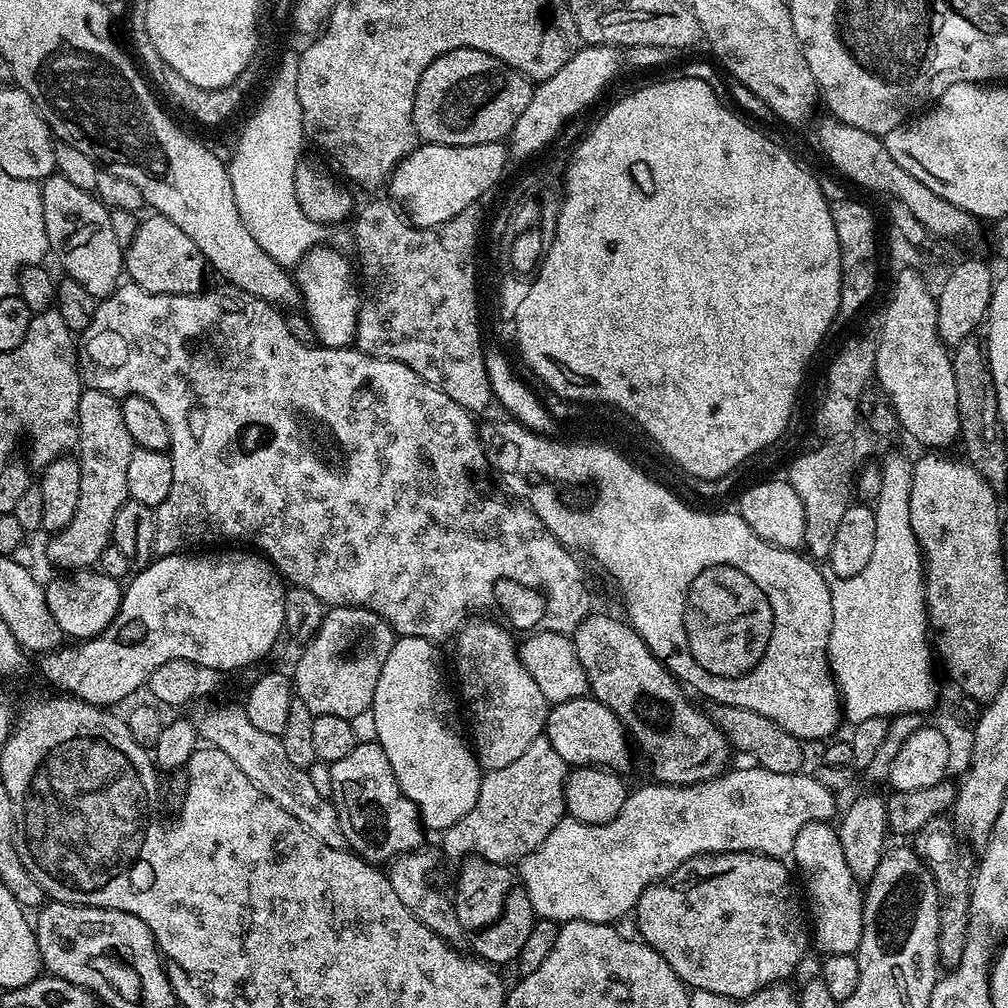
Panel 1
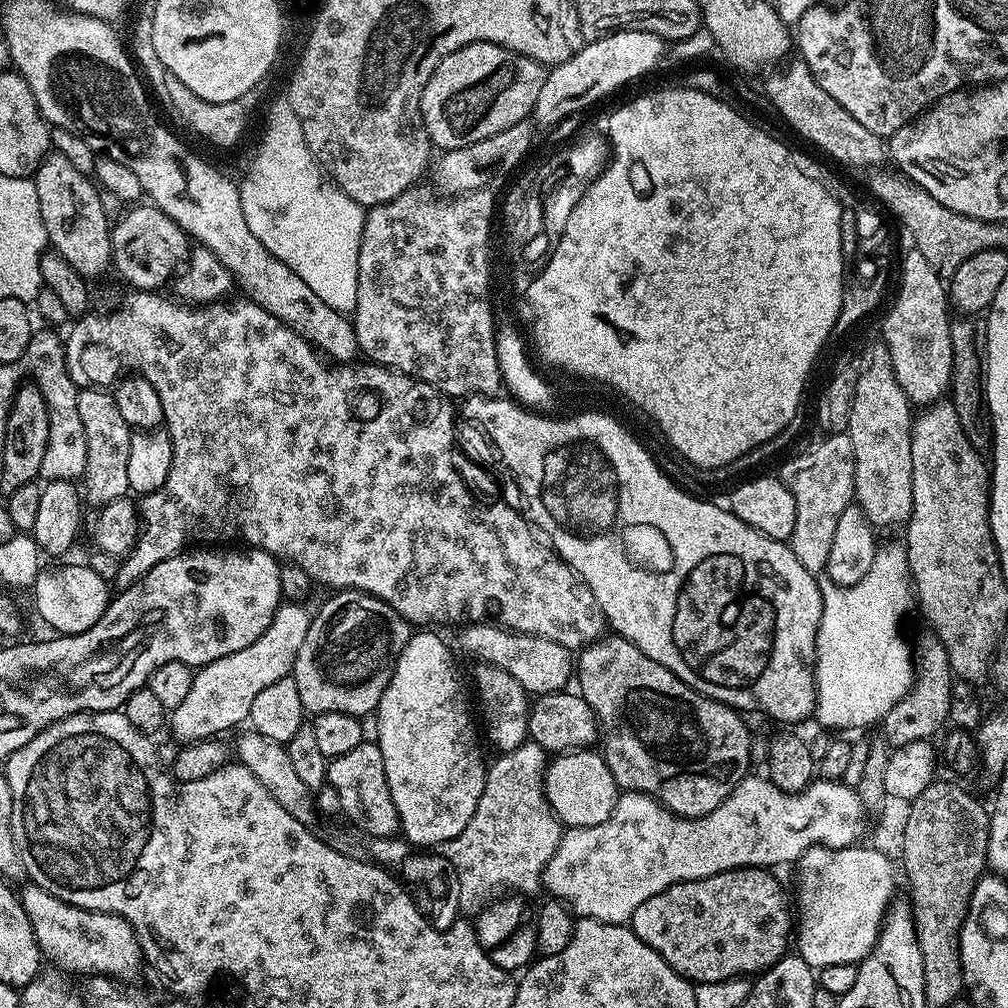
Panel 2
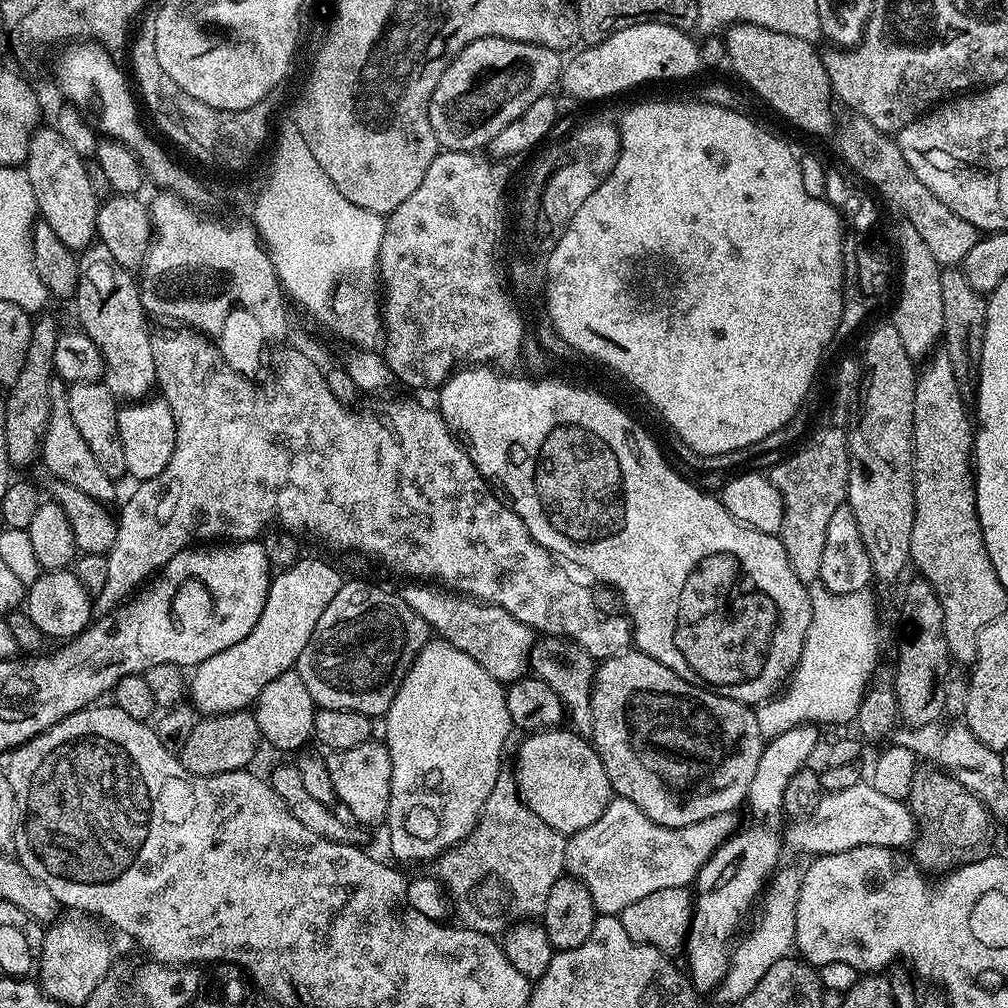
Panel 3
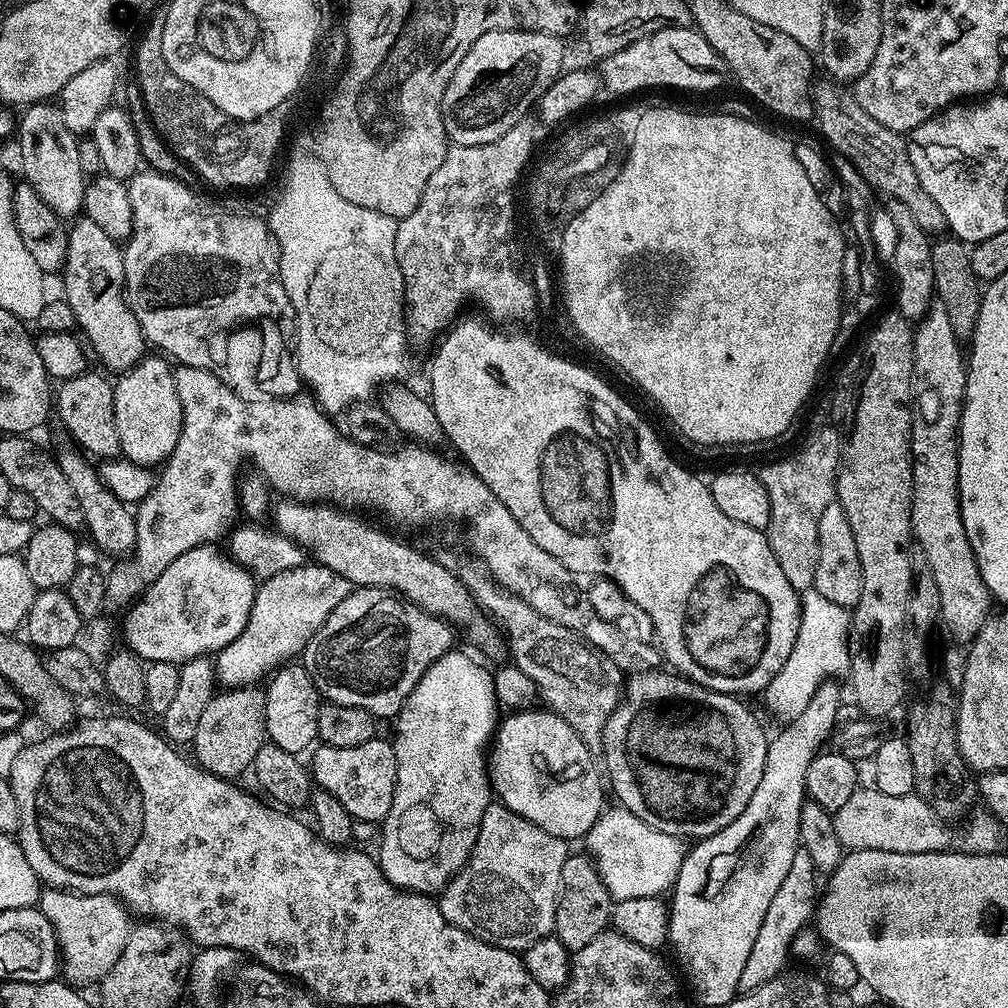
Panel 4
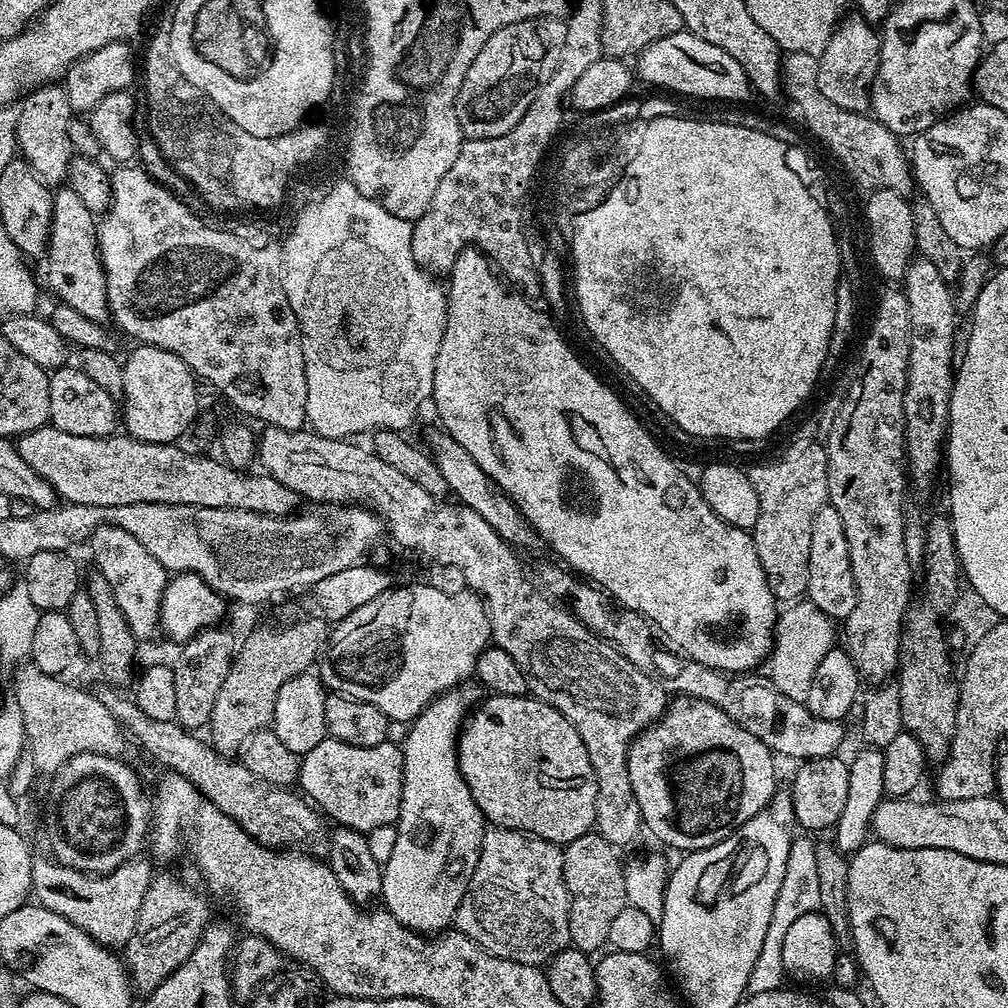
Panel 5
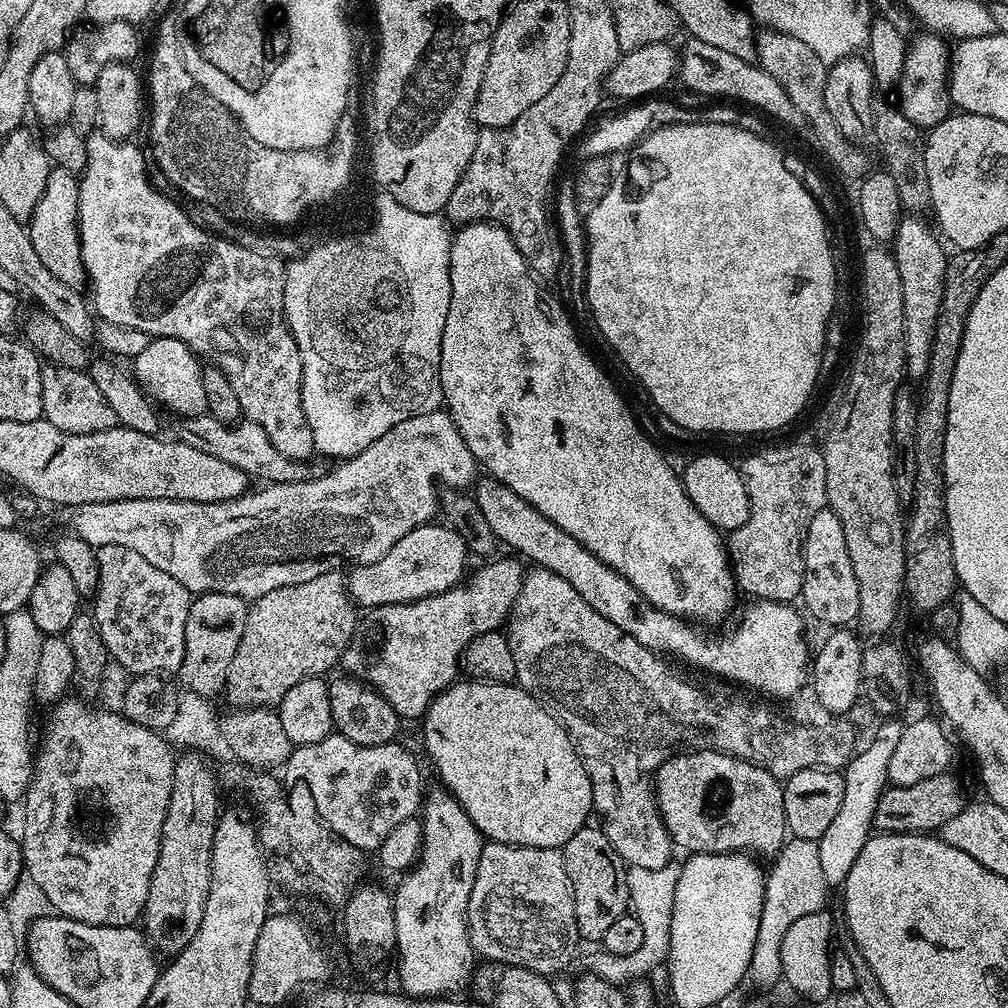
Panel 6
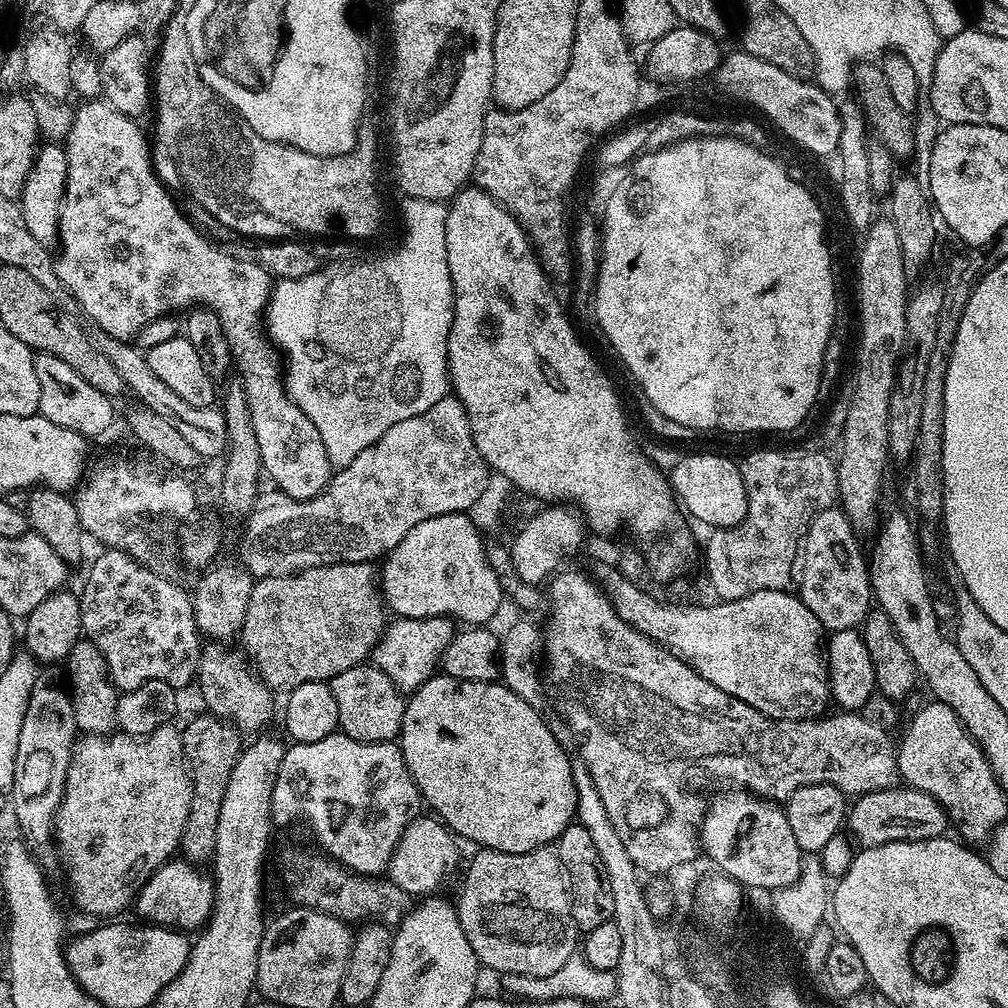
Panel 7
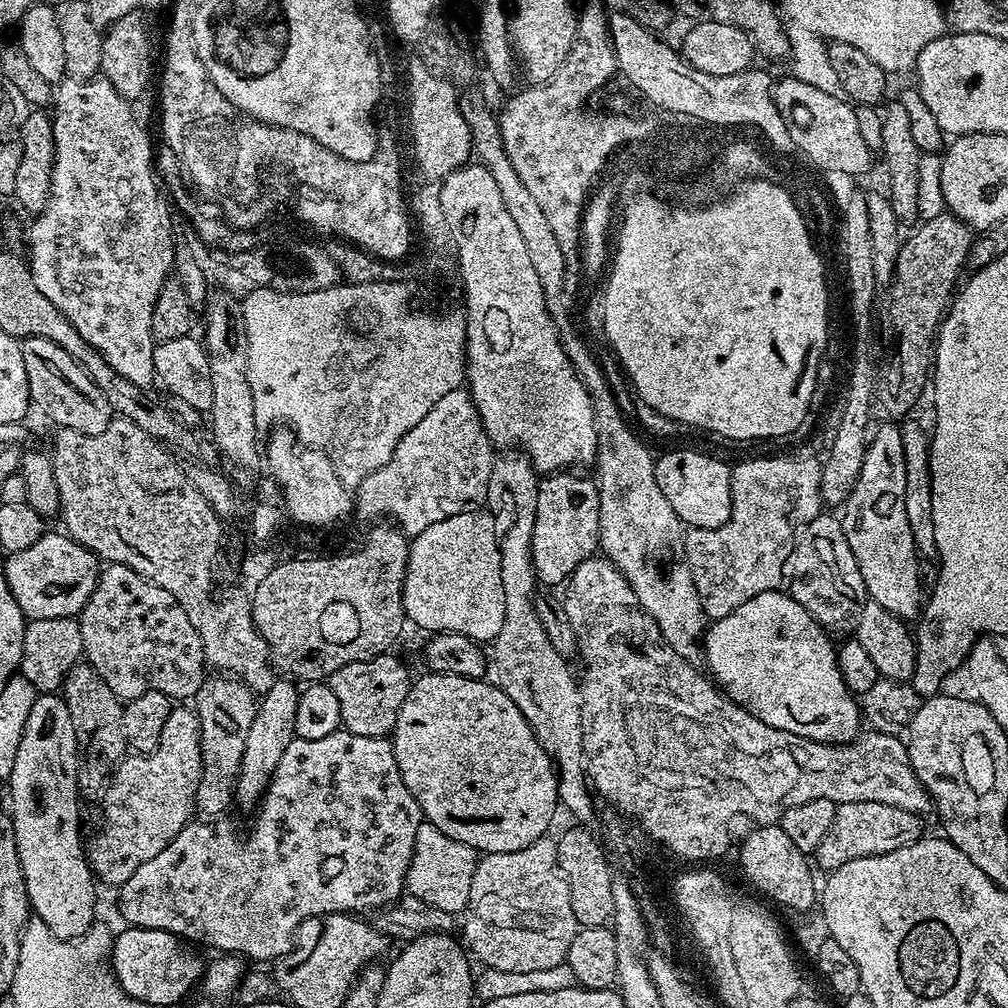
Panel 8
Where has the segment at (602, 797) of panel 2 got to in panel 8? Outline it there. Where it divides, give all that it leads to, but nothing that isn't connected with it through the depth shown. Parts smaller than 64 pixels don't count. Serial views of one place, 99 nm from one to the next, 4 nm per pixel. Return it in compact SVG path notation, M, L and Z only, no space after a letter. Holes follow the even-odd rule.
M428 672L423 675L420 677L417 675L413 679L412 687L406 694L406 702L402 702L402 710L398 710L396 729L392 731L390 737L394 758L398 762L398 770L402 774L402 782L406 782L406 790L410 790L410 794L414 794L414 802L418 802L421 817L436 826L443 834L449 835L457 842L465 843L468 847L475 848L480 854L522 850L526 846L538 842L543 836L549 835L548 827L551 826L552 819L556 816L556 808L558 812L560 799L556 789L556 770L552 758L546 754L546 750L542 750L534 730L530 730L530 724L526 722L522 710L518 710L518 706L514 706L514 702L510 702L510 698L506 698L502 689L487 679L462 678L445 672Z

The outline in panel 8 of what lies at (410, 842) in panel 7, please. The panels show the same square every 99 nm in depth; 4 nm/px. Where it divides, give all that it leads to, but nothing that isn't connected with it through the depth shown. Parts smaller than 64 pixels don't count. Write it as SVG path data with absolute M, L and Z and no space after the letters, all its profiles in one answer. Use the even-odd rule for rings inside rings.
M421 821L418 838L415 840L415 852L407 868L405 889L409 895L420 898L422 902L427 902L430 906L453 914L463 913L468 906L470 885L473 882L478 860L475 848L455 841L449 835L443 834L432 823Z

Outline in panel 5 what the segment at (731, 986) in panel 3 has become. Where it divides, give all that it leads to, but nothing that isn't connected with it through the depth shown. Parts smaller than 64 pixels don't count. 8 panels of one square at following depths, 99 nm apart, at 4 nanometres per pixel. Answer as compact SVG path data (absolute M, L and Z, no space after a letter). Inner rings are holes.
M804 836L793 837L790 855L787 859L786 875L782 880L778 899L774 902L769 929L766 930L766 937L765 941L762 942L761 953L758 956L758 961L754 962L754 968L748 979L748 992L750 994L766 993L783 985L786 971L782 962L782 944L784 944L787 929L803 914L808 914L819 909L818 866L815 861L816 844L811 837Z

